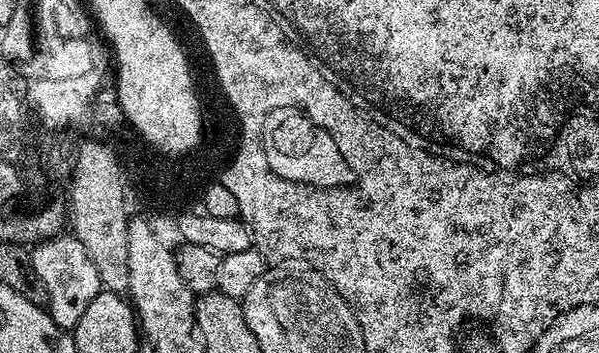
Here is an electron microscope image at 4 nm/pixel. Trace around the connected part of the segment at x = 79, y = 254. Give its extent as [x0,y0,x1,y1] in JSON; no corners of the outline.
[30,234,103,329]

